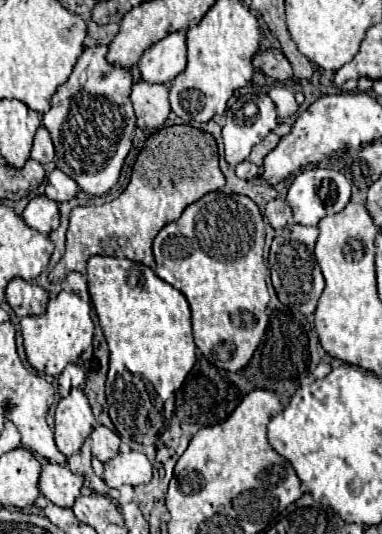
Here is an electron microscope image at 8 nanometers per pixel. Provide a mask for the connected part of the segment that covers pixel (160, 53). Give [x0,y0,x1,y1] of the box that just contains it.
[140,31,186,83]

